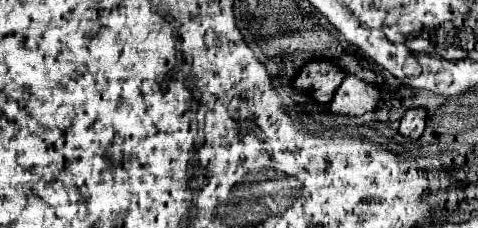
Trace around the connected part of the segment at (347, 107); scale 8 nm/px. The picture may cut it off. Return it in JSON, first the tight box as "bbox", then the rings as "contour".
{"bbox":[331,75,383,115],"contour":[[[347,75],[345,83],[341,83],[331,101],[331,111],[347,115],[363,115],[367,111],[373,111],[381,101],[383,97],[377,85],[365,83],[357,75]]]}

